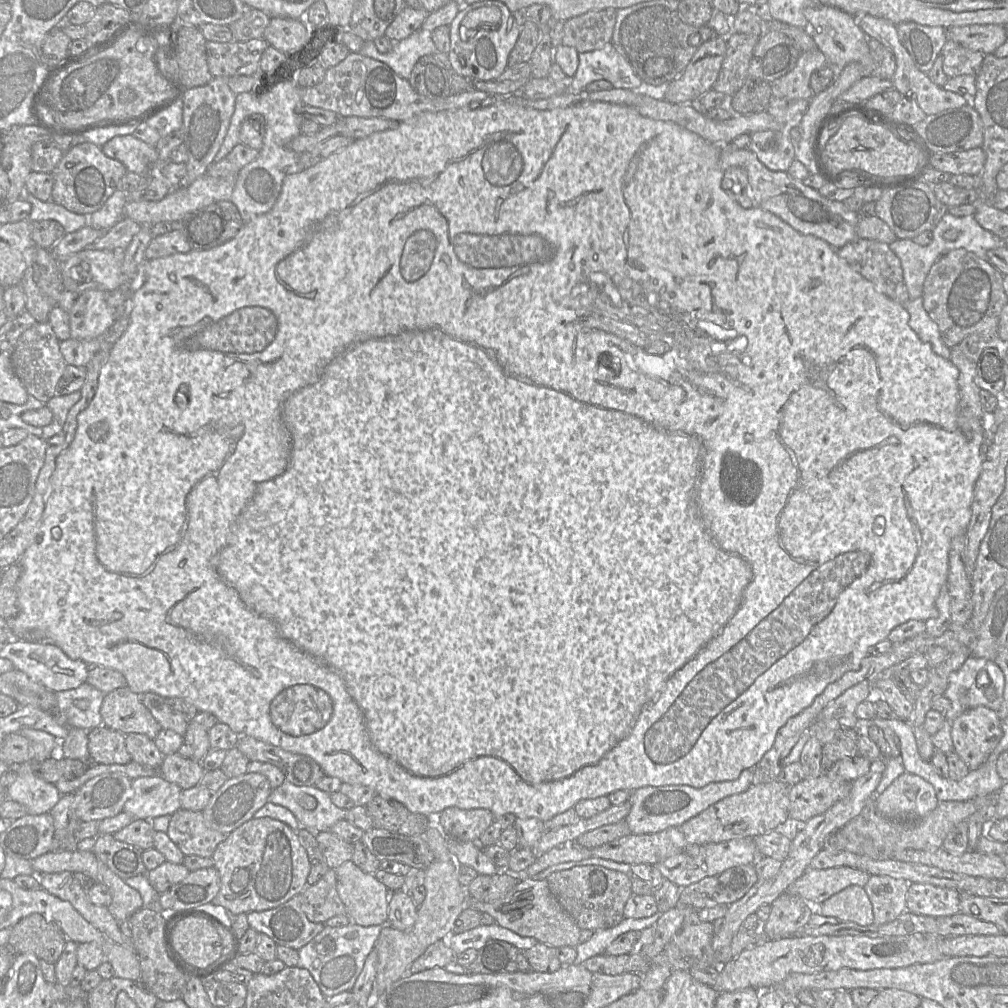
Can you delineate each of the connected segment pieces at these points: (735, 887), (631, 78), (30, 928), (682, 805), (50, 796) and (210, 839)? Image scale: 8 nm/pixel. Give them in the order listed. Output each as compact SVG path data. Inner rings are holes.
M753 864L729 868L686 887L680 887L679 904L692 910L730 905L759 881Z
M612 43L604 47L579 53L576 73L570 78L569 92L579 93L596 80L606 80L613 88L640 91L642 81L635 74L628 60Z
M33 913L11 927L8 946L15 954L32 953L55 965L68 938L41 914Z
M745 769L735 780L712 782L702 788L688 785L645 786L631 791L630 811L625 818L631 833L656 833L671 827L680 827L689 819L716 802L745 792L757 780L754 769Z
M36 773L19 775L6 792L8 799L24 805L28 814L33 815L50 813L61 797L54 784Z
M179 809L171 815L166 832L170 840L186 855L212 857L227 835L210 829L200 811Z

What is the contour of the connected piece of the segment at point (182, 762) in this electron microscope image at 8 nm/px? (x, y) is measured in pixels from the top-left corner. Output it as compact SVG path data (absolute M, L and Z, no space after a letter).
M179 753L164 756L159 772L166 781L177 785L181 790L200 784L205 773L200 763L192 758L183 758Z

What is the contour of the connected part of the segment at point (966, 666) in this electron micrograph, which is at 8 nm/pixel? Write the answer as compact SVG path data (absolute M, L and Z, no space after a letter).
M969 655L961 667L948 676L943 696L951 701L952 707L945 713L947 721L952 721L964 711L977 706L988 707L997 713L1003 701L1004 688L1004 674L994 661Z

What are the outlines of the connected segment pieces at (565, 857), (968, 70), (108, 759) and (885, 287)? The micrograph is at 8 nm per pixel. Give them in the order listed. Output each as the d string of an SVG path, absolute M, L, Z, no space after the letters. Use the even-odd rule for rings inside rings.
M576 843L562 844L538 854L535 862L526 869L523 877L533 877L555 864L579 861L591 856L591 848L585 848Z
M952 40L946 42L941 55L943 70L949 78L960 75L977 76L985 57L981 51L972 51Z
M102 725L88 732L88 750L95 764L127 764L132 761L125 736Z
M858 238L835 250L879 292L903 305L910 300L901 262L888 244Z

